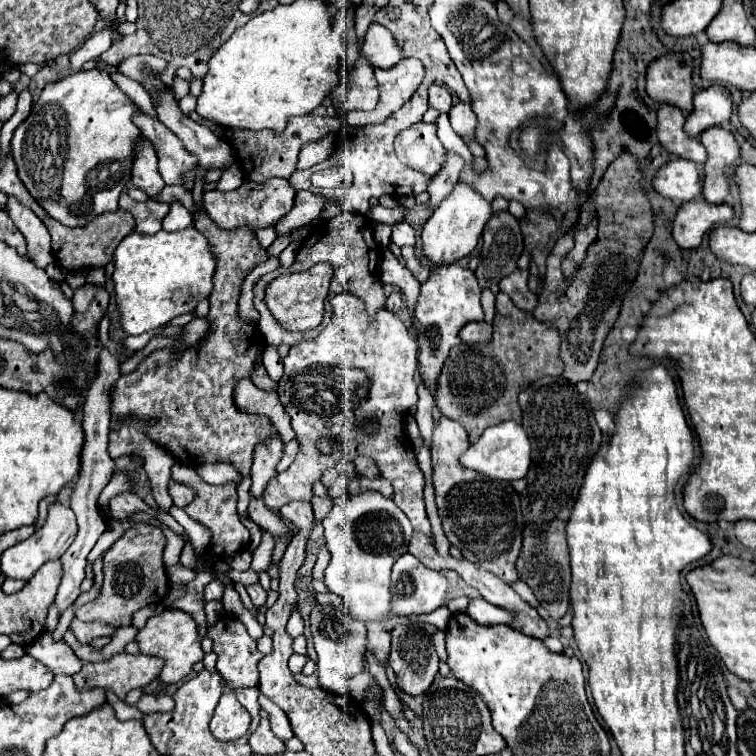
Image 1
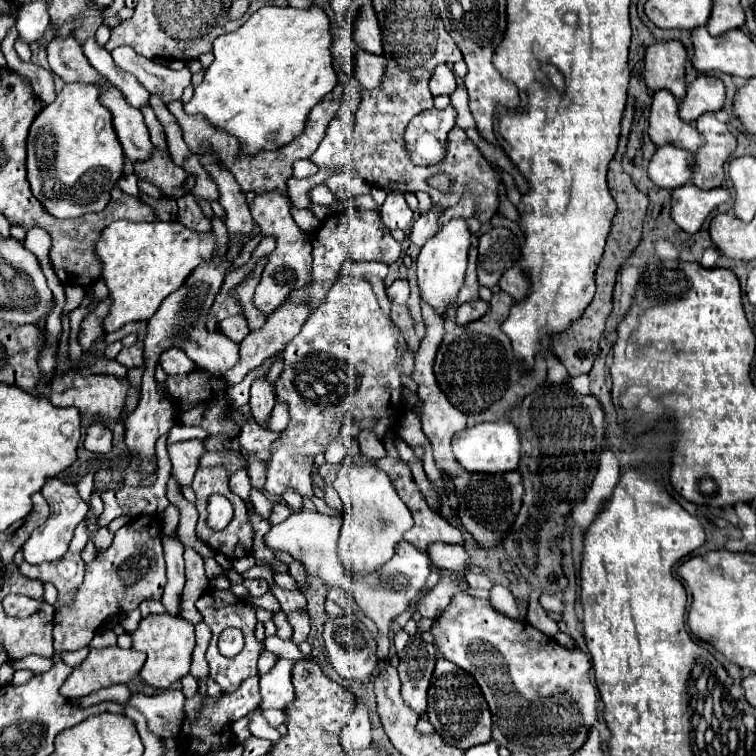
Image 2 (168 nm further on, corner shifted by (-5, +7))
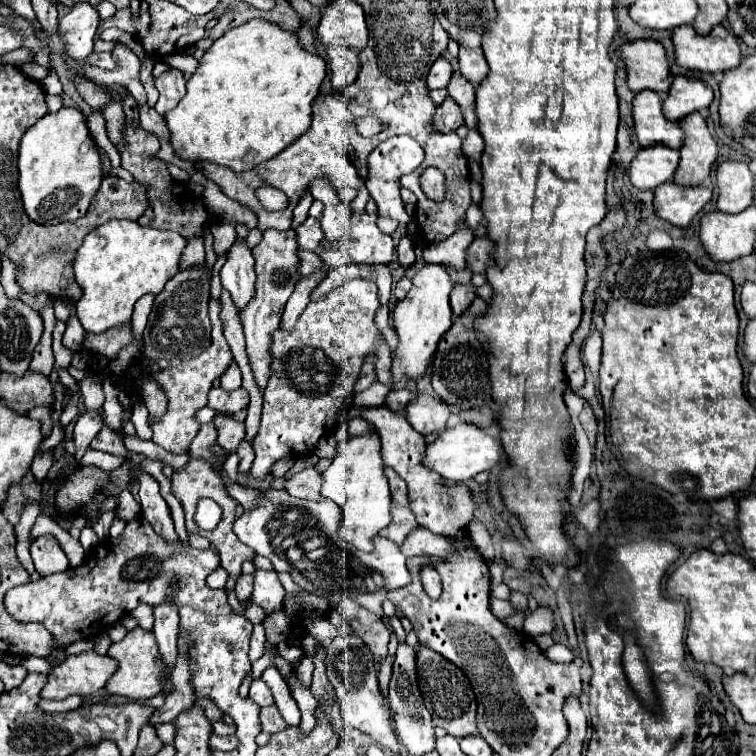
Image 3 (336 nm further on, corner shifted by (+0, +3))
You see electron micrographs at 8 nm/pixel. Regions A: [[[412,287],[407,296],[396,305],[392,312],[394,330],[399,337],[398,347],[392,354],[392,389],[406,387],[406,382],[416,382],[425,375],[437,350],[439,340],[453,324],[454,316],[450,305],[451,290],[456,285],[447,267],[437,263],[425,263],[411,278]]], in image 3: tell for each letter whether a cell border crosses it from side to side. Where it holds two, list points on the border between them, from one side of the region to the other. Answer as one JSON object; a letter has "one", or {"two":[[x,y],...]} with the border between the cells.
{"A":"one"}

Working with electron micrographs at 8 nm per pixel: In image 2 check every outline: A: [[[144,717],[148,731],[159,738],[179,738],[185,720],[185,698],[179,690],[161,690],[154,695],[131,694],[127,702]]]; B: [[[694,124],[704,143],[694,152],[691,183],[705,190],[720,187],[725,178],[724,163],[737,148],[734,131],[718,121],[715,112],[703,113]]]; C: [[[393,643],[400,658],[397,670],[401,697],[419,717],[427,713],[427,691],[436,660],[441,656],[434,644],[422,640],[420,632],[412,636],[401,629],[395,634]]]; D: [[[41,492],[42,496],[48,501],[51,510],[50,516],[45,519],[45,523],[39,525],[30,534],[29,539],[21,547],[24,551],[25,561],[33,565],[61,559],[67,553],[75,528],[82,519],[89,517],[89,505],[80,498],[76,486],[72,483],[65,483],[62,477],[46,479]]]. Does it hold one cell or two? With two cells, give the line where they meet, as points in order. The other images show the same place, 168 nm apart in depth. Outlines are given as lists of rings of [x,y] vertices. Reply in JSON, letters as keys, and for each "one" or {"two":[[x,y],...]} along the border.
{"A":"one","B":"one","C":"one","D":"one"}

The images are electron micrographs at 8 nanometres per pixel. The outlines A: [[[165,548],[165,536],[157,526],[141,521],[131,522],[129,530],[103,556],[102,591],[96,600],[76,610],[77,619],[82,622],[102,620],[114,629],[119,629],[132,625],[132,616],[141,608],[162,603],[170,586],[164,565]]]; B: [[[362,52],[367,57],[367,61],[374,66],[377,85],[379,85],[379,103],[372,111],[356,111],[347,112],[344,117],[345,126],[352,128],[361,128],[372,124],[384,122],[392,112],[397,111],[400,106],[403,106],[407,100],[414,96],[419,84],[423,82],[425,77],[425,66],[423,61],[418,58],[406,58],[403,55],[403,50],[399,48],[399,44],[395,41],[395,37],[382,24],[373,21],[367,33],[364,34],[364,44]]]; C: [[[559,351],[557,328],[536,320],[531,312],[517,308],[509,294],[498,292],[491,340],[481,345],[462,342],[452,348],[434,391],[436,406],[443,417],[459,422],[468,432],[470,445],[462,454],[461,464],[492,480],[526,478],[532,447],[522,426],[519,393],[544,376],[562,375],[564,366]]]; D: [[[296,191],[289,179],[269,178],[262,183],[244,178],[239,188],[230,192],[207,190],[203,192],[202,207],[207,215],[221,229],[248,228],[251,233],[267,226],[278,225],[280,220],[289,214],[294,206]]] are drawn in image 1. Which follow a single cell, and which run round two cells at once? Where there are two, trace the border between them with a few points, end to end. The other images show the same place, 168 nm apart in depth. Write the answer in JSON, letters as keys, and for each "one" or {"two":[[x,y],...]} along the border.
{"A":"one","B":{"two":[[404,58],[390,68],[374,68]]},"C":{"two":[[521,423],[514,420],[496,423],[487,427],[481,435],[470,441]]},"D":"one"}

